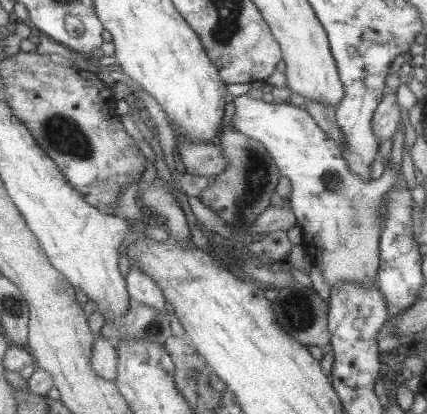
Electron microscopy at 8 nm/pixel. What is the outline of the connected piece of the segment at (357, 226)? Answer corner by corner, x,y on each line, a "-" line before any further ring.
240,95
234,98
234,115
229,125
234,130
260,142
268,155
273,159
279,174
284,176
291,185
289,205
294,213
297,225
301,228
301,246
310,257
311,264
318,266
328,287
336,282
354,282
374,284
379,267
379,238
383,227
378,217
378,206
383,204
382,194
387,193
397,180
400,168
400,158
403,152
404,136
397,128
393,135
392,149
387,161
386,169
376,180
361,180
346,166
337,145
318,127
316,122
305,112
302,106
292,106
289,102
264,102
261,99

